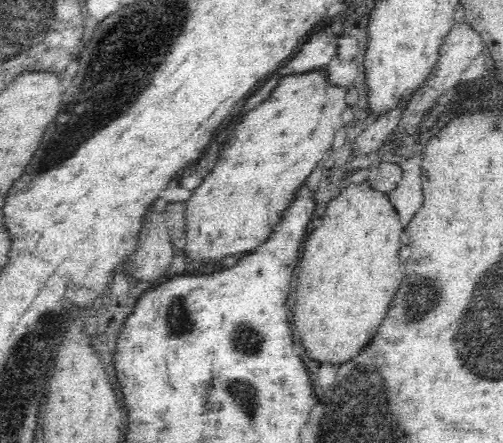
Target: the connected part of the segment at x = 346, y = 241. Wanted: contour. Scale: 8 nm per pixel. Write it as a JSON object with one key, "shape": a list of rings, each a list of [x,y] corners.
{"shape":[[[380,161],[370,167],[369,179],[360,184],[352,182],[348,186],[342,186],[327,203],[321,217],[322,224],[314,228],[300,246],[296,268],[298,298],[294,310],[294,330],[302,338],[306,354],[318,362],[346,362],[354,354],[360,354],[360,350],[368,344],[368,338],[372,338],[372,334],[376,332],[376,326],[380,326],[390,298],[394,298],[398,286],[403,282],[405,272],[398,252],[402,246],[400,236],[405,226],[389,197],[389,192],[396,188],[402,171],[402,167],[396,162]]]}

